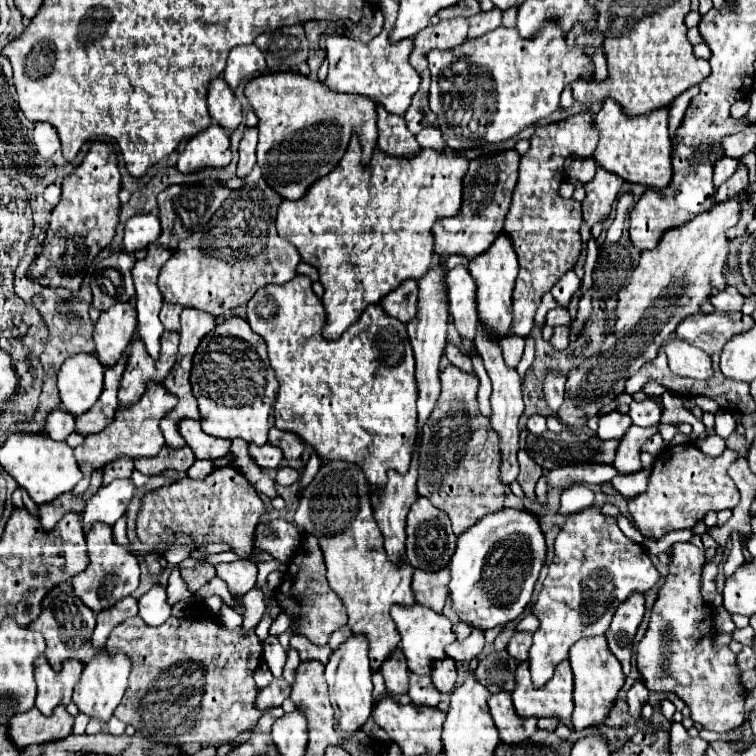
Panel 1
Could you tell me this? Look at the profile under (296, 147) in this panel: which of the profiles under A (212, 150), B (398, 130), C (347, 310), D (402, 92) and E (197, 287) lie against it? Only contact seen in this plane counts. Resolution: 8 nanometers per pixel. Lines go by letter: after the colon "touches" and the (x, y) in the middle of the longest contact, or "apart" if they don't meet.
A: apart
B: touches (376, 127)
C: touches (336, 166)
D: touches (349, 93)
E: touches (272, 188)

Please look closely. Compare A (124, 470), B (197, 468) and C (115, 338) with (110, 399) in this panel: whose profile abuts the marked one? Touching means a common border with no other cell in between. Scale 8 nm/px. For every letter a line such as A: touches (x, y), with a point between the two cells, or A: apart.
A: apart
B: apart
C: touches (115, 364)

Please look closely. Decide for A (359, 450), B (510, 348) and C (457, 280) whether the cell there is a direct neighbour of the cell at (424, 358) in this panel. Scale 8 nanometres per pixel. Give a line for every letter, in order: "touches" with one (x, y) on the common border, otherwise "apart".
A: touches (415, 381)
B: apart
C: touches (445, 295)

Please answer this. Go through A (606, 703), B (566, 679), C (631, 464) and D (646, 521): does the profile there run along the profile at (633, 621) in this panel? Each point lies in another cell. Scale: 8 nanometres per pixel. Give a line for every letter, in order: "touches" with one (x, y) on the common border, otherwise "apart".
A: touches (611, 651)
B: apart
C: apart
D: apart

